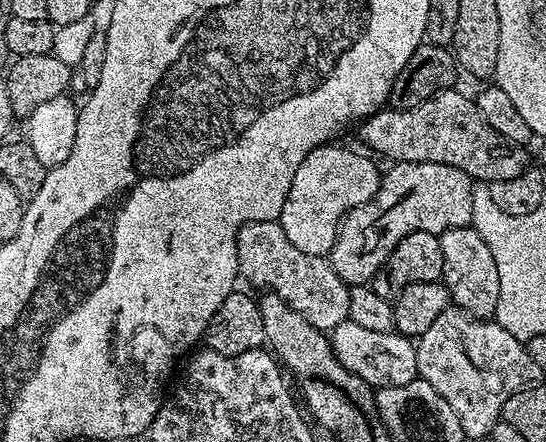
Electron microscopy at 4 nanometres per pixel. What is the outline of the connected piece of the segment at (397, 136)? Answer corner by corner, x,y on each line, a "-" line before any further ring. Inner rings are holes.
451,88
424,100
416,108
395,110
383,108
370,115
357,127
358,134
366,141
365,149
375,155
383,154
396,162
431,162
460,168
475,183
489,184
512,180
530,165
526,146
516,146
504,140
492,124
480,116
480,108
473,97
-
359,129
359,130
358,130
-
370,149
370,150
369,150
-
378,153
378,154
377,154

